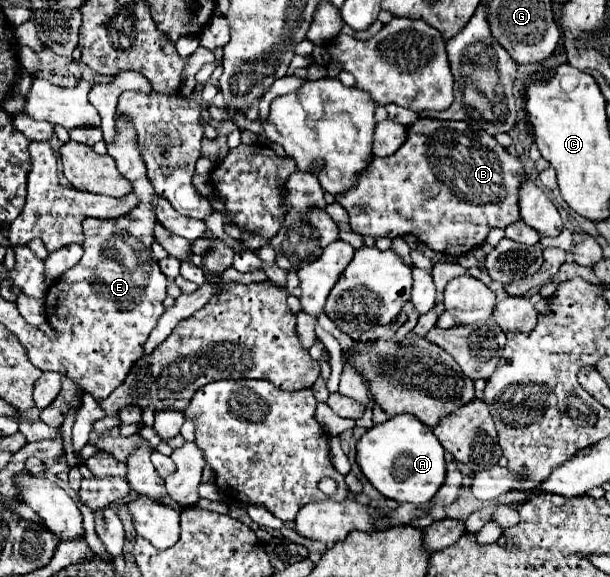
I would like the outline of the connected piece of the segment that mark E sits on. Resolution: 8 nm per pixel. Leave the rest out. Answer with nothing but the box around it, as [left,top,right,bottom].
[17,112,165,402]

